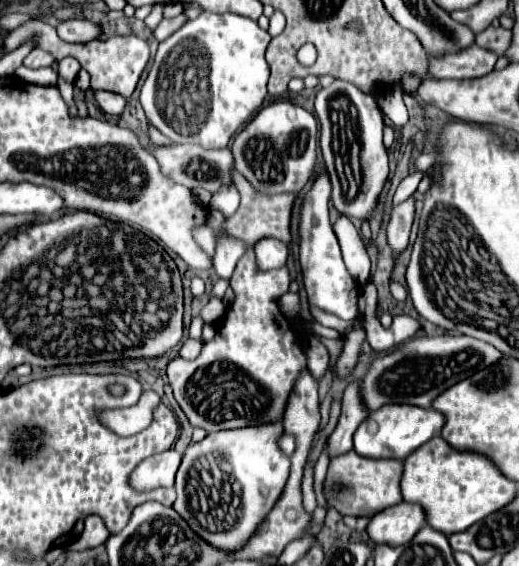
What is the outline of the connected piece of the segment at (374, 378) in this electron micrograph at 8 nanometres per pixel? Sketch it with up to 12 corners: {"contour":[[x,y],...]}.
{"contour":[[469,336],[411,338],[359,382],[369,412],[431,408],[503,354]]}

